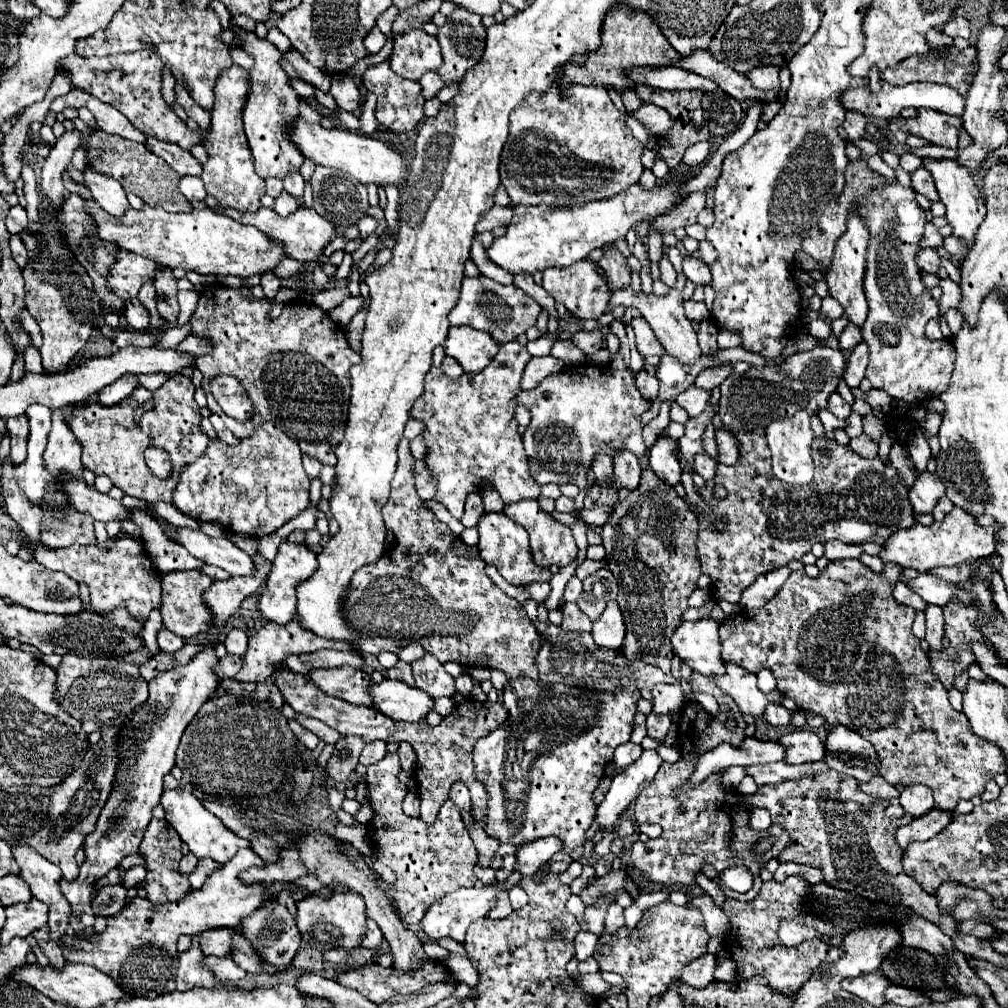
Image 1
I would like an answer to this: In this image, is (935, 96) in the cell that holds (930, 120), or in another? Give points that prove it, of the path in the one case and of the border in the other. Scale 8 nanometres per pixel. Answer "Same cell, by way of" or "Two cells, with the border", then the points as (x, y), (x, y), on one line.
Two cells, with the border (918, 110), (921, 110), (922, 108), (934, 109), (935, 111), (939, 111), (939, 113), (948, 113), (949, 115), (962, 117)

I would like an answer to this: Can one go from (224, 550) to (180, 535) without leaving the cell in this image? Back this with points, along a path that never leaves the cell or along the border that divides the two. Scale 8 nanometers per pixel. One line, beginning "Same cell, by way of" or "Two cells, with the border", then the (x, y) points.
Same cell, by way of (202, 547)

